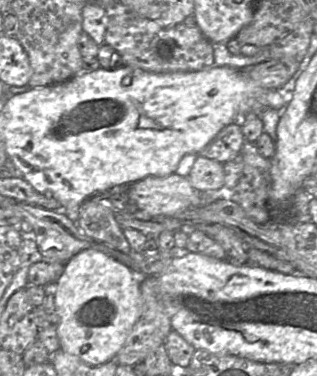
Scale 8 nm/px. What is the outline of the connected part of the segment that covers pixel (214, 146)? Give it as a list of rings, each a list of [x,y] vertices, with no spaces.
[[[235,121],[222,128],[198,155],[224,164],[240,153],[244,142],[240,122]]]

